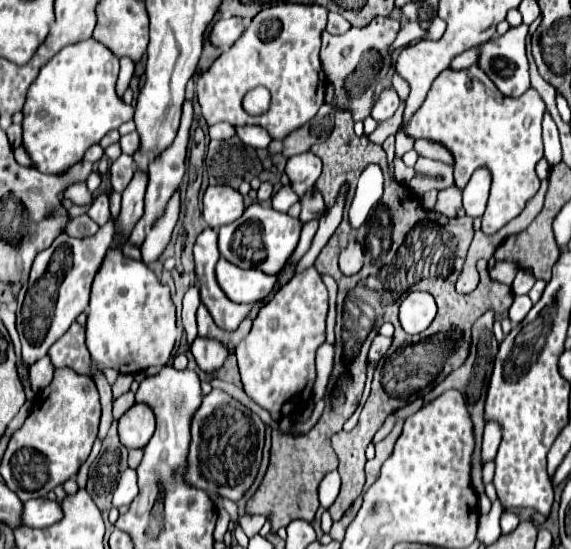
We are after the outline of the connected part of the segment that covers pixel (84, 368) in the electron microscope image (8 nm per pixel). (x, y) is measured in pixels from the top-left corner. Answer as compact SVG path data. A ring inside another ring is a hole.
M74 321L74 325L68 329L68 333L50 347L48 357L54 365L54 369L70 367L76 373L82 373L88 377L94 375L98 363L90 357L90 351L86 349L84 329L86 329L84 325Z

